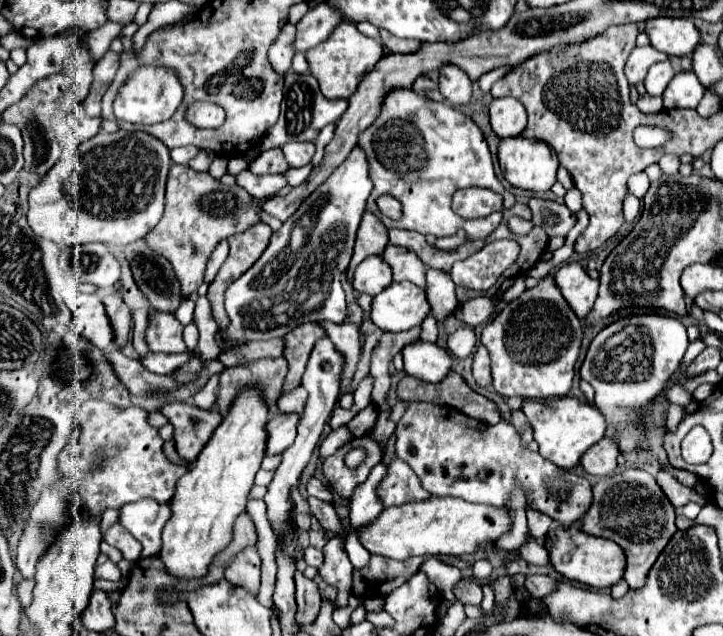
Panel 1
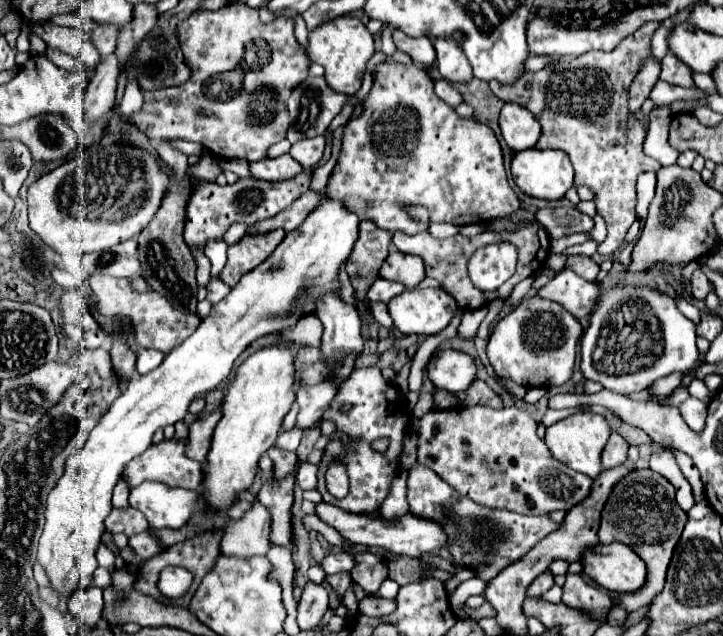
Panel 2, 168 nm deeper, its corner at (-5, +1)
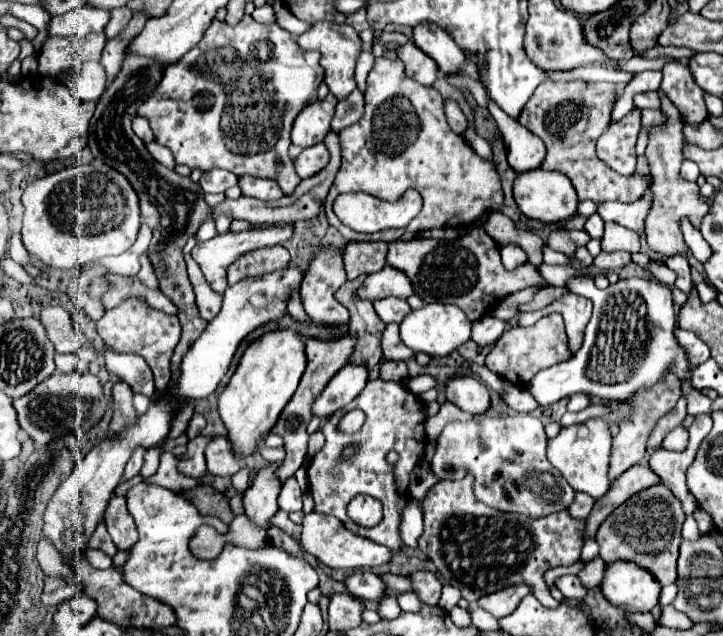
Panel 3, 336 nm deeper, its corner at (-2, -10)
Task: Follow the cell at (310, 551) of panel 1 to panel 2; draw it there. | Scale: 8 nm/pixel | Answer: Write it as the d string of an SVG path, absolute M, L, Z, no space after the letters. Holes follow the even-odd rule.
M348 552L340 554L328 554L322 562L322 568L326 574L338 574L338 572L352 572L354 568L354 556L348 556Z

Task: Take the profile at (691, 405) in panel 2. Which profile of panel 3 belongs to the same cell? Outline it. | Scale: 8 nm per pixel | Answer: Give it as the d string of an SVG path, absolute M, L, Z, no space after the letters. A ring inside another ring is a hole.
M679 425L663 439L663 447L671 451L683 451L687 447L687 441L689 441L689 433L683 425Z

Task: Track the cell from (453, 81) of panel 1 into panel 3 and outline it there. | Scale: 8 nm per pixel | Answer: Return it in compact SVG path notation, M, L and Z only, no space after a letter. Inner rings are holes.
M421 23L413 29L413 41L439 65L439 71L445 77L459 73L465 61L465 53L457 47L445 29L433 23Z

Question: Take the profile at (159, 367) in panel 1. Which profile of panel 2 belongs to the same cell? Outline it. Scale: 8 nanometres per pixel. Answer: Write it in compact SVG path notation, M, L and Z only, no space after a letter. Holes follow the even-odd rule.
M138 348L138 350L136 350L136 370L138 370L140 374L146 374L146 372L158 368L162 360L164 360L164 354L162 354L162 352L144 350L144 348Z

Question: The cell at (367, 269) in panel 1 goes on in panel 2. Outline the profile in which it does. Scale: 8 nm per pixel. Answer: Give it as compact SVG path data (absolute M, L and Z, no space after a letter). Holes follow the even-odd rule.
M376 280L370 290L368 290L368 300L370 302L390 302L394 296L402 294L406 288L402 284L396 284L396 282L388 282L388 280Z

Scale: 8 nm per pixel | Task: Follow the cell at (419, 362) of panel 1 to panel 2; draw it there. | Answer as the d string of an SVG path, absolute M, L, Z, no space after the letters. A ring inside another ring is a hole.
M448 350L448 356L434 356L430 360L428 376L440 390L464 392L476 380L476 364L472 356Z

